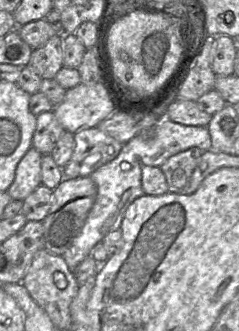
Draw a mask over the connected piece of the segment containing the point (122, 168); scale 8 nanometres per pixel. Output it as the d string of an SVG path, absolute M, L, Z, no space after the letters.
M163 119L155 126L153 139L136 135L122 146L118 156L94 171L89 177L95 183L97 193L79 236L62 255L69 269L74 273L77 266L88 256L93 247L101 243L110 232L119 230L127 208L137 198L145 195L141 183L141 170L144 166L161 167L171 156L197 147L202 151L210 150L211 137L207 126L186 126Z

